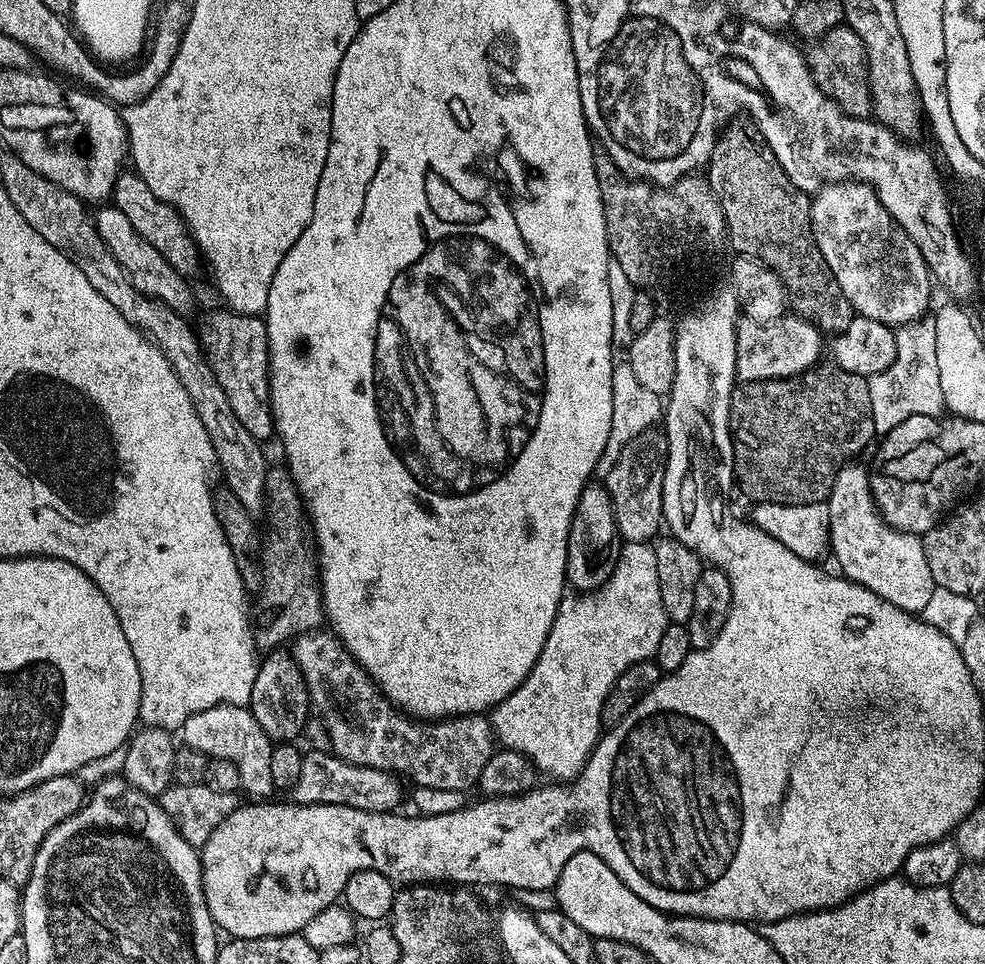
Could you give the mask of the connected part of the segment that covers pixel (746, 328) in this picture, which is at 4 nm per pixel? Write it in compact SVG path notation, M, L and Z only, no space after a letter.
M795 314L779 316L774 322L759 324L743 318L736 321L736 379L787 380L817 367L820 356L820 332L811 320Z

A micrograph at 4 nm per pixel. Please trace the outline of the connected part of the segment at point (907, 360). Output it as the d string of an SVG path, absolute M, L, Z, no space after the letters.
M921 318L895 329L894 362L868 381L870 410L877 433L894 430L898 422L915 416L940 416L945 411L942 384L938 382L938 354L934 350L934 319Z

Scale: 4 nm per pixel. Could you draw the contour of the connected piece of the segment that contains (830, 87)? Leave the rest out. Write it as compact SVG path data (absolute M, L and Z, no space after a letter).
M847 26L835 28L820 37L809 48L812 49L806 52L808 69L812 72L812 78L821 91L830 94L832 101L848 116L862 118L863 120L869 119L872 116L872 95L868 85L868 63L866 62L864 47L856 31Z

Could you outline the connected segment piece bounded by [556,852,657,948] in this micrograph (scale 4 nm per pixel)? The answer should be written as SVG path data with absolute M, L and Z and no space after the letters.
M575 852L562 866L562 874L556 879L556 888L560 892L558 907L573 922L578 922L586 934L595 939L610 938L626 942L640 948L646 936L646 920L650 912L657 912L654 906L641 904L638 894L630 890L610 870L610 866L600 863L598 854L593 852Z

